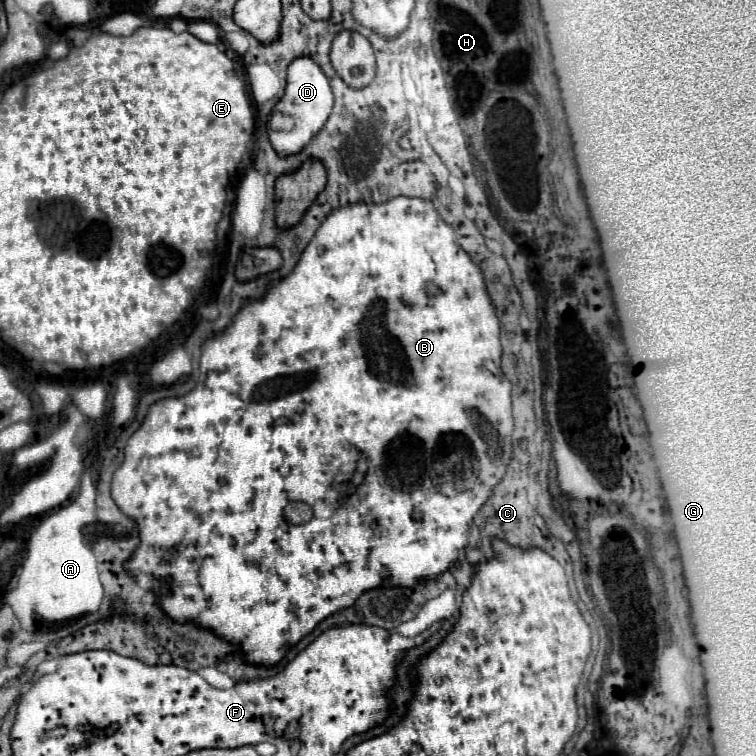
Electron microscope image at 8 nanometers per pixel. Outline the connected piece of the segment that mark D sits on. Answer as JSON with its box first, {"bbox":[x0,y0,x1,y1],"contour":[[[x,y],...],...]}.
{"bbox":[269,57,333,155],"contour":[[[311,57],[293,59],[289,69],[287,69],[285,95],[279,99],[277,109],[283,111],[283,113],[289,113],[295,119],[295,127],[291,131],[273,131],[273,129],[269,129],[269,141],[275,147],[275,151],[279,155],[299,153],[309,143],[309,139],[315,137],[321,131],[321,127],[329,119],[331,107],[333,107],[333,93],[331,93],[331,87],[329,87],[329,79],[325,77],[319,63],[313,61]]]}

